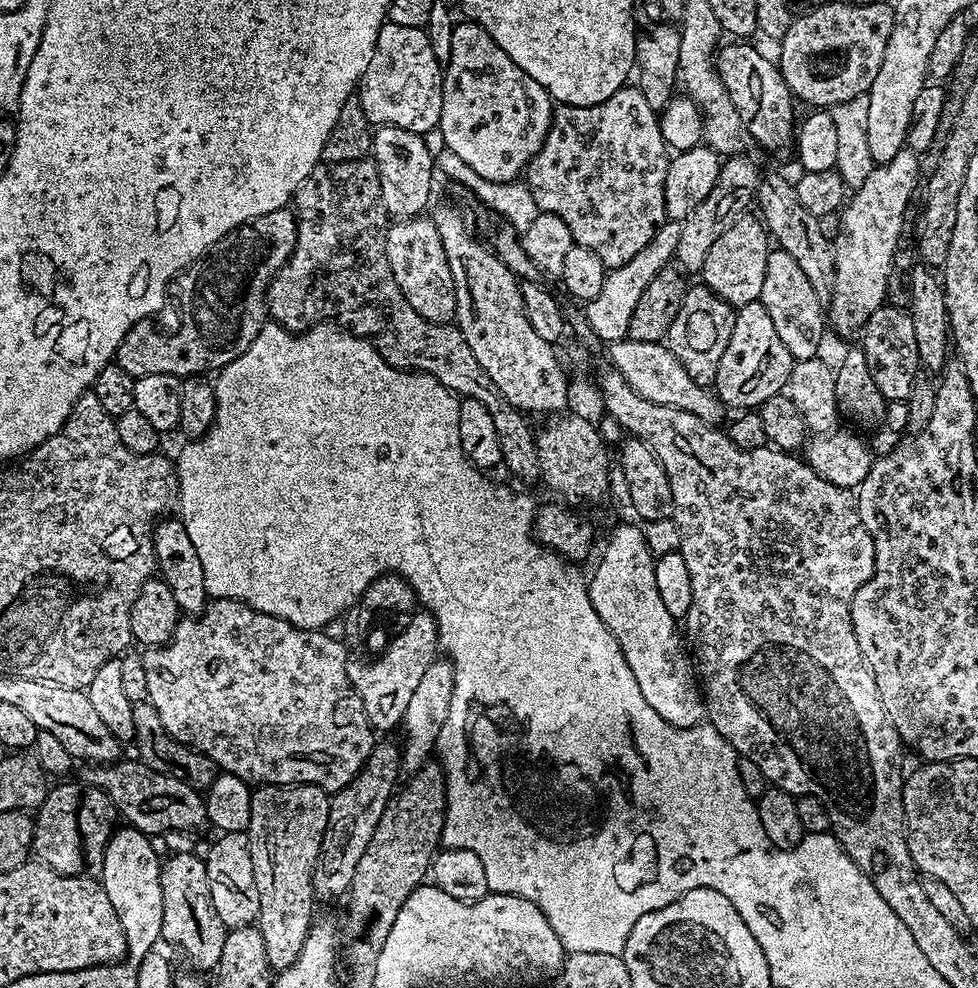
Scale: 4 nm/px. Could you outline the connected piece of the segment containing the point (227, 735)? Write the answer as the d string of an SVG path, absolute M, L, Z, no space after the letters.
M190 618L181 619L179 623L177 623L174 634L168 643L162 644L158 648L149 648L143 653L142 657L146 672L146 690L148 691L147 703L151 704L152 709L158 714L158 718L164 727L164 732L167 733L167 735L172 735L173 737L171 739L175 741L175 743L183 744L195 751L200 752L204 756L209 756L210 759L216 763L217 769L223 770L225 773L227 773L227 775L236 776L239 778L239 780L245 781L249 785L291 786L294 784L317 784L329 794L335 794L339 792L340 789L344 788L354 777L359 774L360 767L362 767L363 764L368 761L368 755L372 752L372 746L374 743L374 730L370 725L368 725L368 719L362 710L360 696L354 691L354 685L352 681L348 679L348 665L350 663L350 656L274 656L274 654L272 654L272 656L194 656L194 654L192 654L192 646L198 646L198 644L190 644L190 642L198 640L196 636L218 636L218 628L220 628L220 634L222 634L222 632L224 632L224 626L222 626L222 624L224 624L224 620L222 620L220 624L208 624L208 622L204 620L202 628L198 628L198 630L202 630L202 632L198 632L198 630L196 630L196 632L192 632L192 630L190 630Z

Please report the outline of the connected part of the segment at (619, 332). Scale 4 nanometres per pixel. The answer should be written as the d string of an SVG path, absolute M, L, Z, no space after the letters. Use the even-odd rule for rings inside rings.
M676 222L665 223L664 227L659 228L654 234L654 238L650 238L648 245L642 250L638 250L638 254L634 254L634 258L630 258L630 262L611 269L604 280L602 290L598 290L598 294L593 300L587 301L588 321L592 323L592 329L596 331L597 337L601 341L604 339L608 340L607 342L615 342L627 337L630 317L634 314L634 306L638 306L638 298L642 298L642 290L646 290L646 286L650 286L650 282L654 278L654 274L658 274L658 270L669 267L670 261L676 255L680 227L681 225Z

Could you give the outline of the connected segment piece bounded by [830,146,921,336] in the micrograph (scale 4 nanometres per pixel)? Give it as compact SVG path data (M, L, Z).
M905 146L890 158L890 162L876 164L860 187L851 193L852 201L850 196L839 213L840 237L834 240L836 288L830 303L830 324L836 327L840 336L852 336L855 332L857 335L870 314L886 303L884 295L888 292L892 263L896 260L896 247L904 228L904 211L921 179L920 164L916 160L919 160L917 153Z

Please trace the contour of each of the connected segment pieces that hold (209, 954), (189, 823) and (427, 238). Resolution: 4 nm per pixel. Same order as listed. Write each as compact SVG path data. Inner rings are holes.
M180 852L163 861L160 869L162 886L162 930L163 943L173 944L196 968L215 969L222 958L222 946L228 932L218 910L210 902L210 882L206 874L206 863L188 852Z
M122 758L109 763L107 767L96 766L91 769L91 783L108 795L113 809L119 815L121 812L131 827L139 830L143 836L157 838L163 832L192 832L208 824L206 800L201 793L174 774L164 776L163 771L152 772L145 764L132 760Z
M421 214L397 219L388 229L386 255L390 258L390 269L394 270L394 282L398 282L406 302L430 322L451 324L456 318L454 264L446 258L446 250L442 250L435 219L426 217Z

